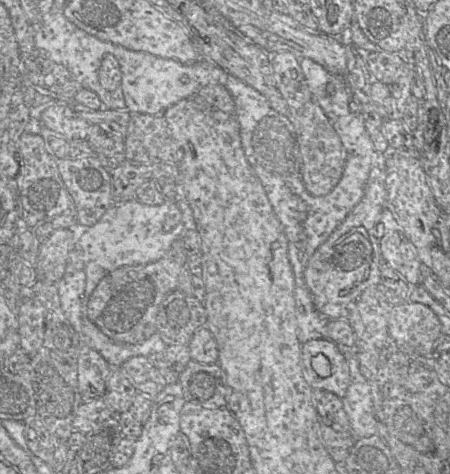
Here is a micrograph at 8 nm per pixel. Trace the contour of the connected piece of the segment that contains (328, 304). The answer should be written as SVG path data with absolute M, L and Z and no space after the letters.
M378 153L378 166L370 172L364 195L343 222L312 255L304 271L304 281L318 311L327 319L346 320L356 336L354 353L362 375L372 381L378 361L389 339L388 318L393 308L382 292L382 259L379 238L384 233L381 215L387 206L385 158Z

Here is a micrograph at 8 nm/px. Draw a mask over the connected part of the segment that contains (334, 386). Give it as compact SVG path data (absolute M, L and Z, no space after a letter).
M321 338L303 343L301 368L312 389L332 392L341 399L346 394L350 371L345 356L333 341Z

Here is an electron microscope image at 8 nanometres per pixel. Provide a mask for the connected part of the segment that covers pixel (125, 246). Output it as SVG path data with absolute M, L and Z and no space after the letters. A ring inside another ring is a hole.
M137 200L113 204L96 224L88 227L77 242L86 261L85 296L88 298L108 273L122 266L149 264L163 258L177 239L184 238L186 229L184 212L178 201L166 200L160 205L147 205ZM171 206L181 210L181 221L165 232L163 221Z

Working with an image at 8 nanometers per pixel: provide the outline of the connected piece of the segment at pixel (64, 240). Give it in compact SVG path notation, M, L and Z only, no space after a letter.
M70 229L54 231L41 245L34 268L39 280L57 283L64 275L70 250L73 248Z

